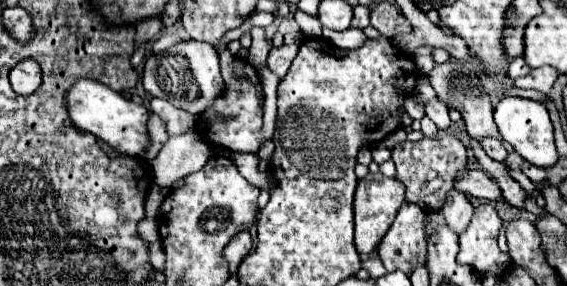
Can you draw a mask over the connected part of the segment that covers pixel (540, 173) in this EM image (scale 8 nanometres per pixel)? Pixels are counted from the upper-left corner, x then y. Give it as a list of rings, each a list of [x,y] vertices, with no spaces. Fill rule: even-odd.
[[[523,163],[523,173],[533,181],[533,183],[539,183],[545,179],[545,171],[541,167],[535,167],[531,163]]]

